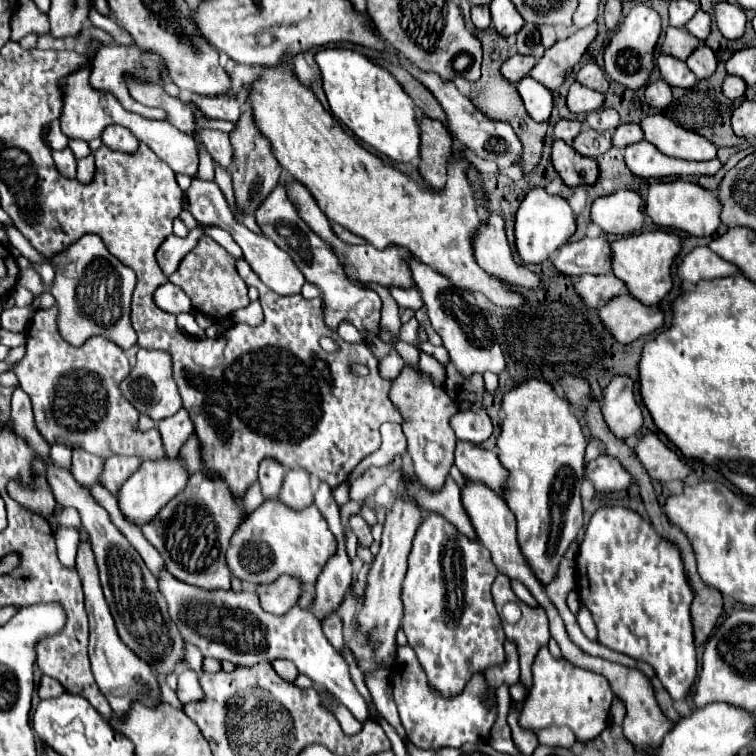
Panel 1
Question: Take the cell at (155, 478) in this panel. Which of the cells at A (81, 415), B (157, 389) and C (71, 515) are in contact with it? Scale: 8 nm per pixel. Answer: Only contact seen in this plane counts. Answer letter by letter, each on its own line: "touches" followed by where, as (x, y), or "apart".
A: touches (153, 459)
B: apart
C: apart

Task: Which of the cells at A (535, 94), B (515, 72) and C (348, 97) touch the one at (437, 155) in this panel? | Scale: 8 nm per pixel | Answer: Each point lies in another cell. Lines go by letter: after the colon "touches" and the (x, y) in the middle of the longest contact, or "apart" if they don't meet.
A: apart
B: apart
C: touches (420, 140)

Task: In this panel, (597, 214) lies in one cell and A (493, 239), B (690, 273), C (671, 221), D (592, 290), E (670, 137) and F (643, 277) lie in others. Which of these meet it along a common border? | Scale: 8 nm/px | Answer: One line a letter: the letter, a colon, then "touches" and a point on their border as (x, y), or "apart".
A: apart
B: apart
C: touches (644, 210)
D: apart
E: apart
F: touches (627, 234)

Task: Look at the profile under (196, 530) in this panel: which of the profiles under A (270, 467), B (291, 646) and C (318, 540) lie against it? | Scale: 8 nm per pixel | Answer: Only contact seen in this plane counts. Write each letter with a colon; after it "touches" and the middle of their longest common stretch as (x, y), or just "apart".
A: touches (260, 490)
B: touches (191, 583)
C: touches (232, 536)

